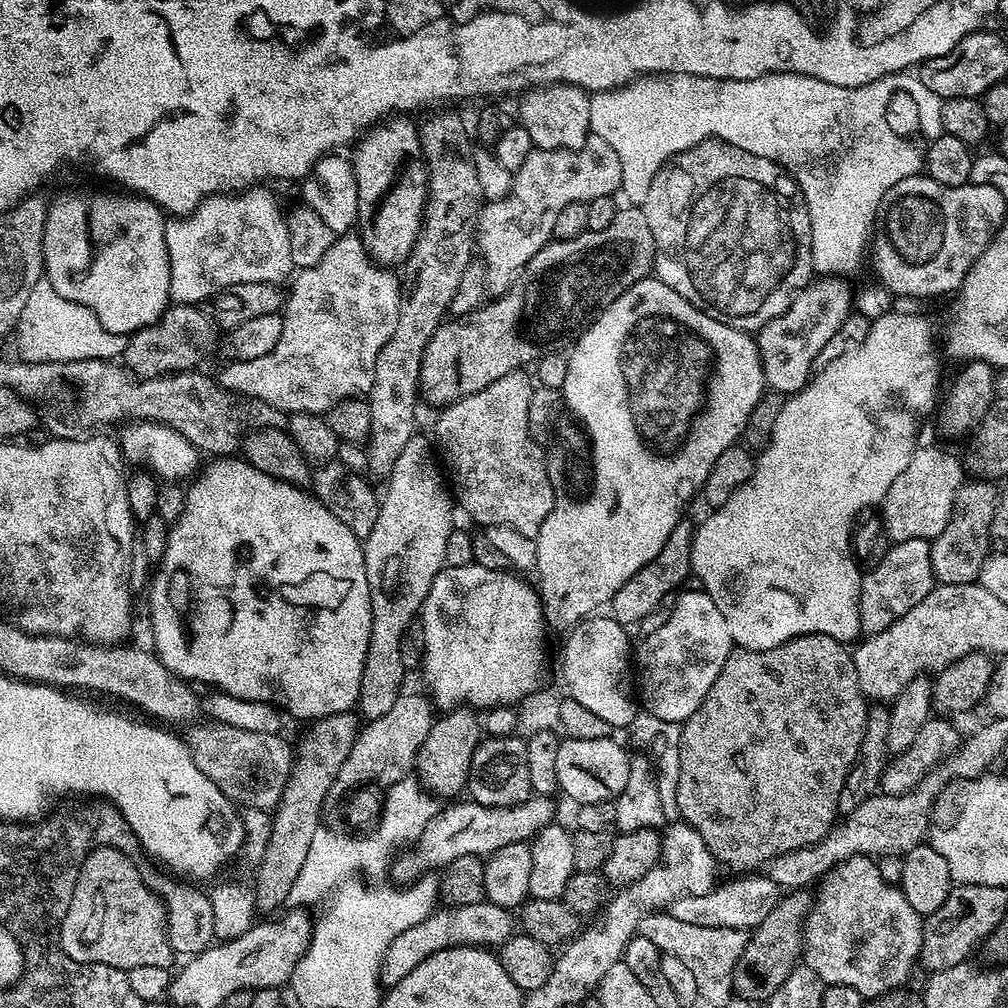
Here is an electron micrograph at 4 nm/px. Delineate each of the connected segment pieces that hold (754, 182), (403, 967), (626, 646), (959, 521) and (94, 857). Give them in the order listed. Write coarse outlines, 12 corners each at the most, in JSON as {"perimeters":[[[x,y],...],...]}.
{"perimeters":[[[719,138],[642,206],[655,279],[731,328],[814,276],[808,212],[772,244],[777,161]],[[489,900],[437,907],[390,942],[379,982],[438,950],[499,946],[513,913]],[[593,614],[562,652],[567,695],[614,730],[638,715],[625,625]],[[991,480],[958,490],[946,530],[930,541],[937,584],[974,584],[990,555]],[[137,861],[82,862],[60,948],[74,962],[171,969],[170,912]]]}

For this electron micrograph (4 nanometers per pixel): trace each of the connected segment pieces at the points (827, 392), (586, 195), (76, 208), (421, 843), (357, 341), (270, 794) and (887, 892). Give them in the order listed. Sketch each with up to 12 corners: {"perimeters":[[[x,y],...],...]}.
{"perimeters":[[[889,310],[692,534],[733,645],[855,641],[852,523],[937,405]],[[597,136],[536,148],[510,194],[487,201],[474,244],[508,291],[566,206],[620,192]],[[64,192],[44,276],[129,337],[170,303],[153,200]],[[465,799],[441,807],[416,837],[412,882],[458,858],[487,858],[553,823],[553,801],[513,808]],[[359,235],[291,277],[218,383],[285,414],[367,397],[402,280]],[[196,722],[194,766],[271,813],[290,778],[283,735]],[[873,857],[818,881],[802,960],[865,998],[903,988],[925,917]]]}

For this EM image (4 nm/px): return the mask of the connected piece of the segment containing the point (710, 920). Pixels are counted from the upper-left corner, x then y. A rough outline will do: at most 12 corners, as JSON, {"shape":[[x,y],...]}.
{"shape":[[744,874],[670,905],[678,922],[745,930],[774,910],[782,889]]}

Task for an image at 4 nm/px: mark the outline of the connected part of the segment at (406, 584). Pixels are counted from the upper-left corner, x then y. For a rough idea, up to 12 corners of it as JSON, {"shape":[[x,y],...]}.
{"shape":[[421,434],[363,541],[371,630],[357,707],[403,693],[402,634],[445,567],[454,500]]}

